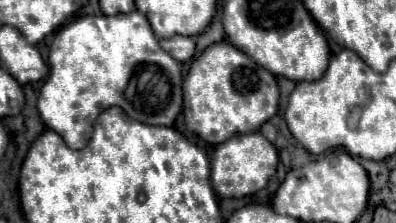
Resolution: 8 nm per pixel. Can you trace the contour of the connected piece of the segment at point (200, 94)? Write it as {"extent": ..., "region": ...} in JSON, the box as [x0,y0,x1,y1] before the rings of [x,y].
{"extent":[184,41,278,145],"region":[[[220,41],[210,45],[190,67],[188,77],[184,79],[184,119],[186,127],[204,139],[210,145],[220,145],[236,133],[252,133],[258,131],[262,123],[274,117],[278,111],[278,83],[276,77],[264,67],[256,65],[248,55],[230,45],[228,41]]]}

